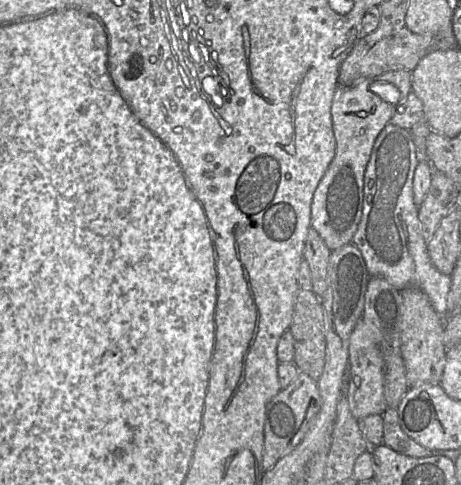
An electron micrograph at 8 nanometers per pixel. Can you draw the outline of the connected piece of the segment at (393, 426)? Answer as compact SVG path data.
M387 408L383 413L383 424L383 444L394 451L414 458L429 457L434 452L415 442L401 429L398 409Z

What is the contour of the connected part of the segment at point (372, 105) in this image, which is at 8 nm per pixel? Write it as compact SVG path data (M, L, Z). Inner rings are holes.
M395 70L358 79L349 86L338 85L334 92L331 122L335 156L319 182L311 203L311 227L331 251L352 243L362 217L364 172L372 147L396 107L403 103L411 90L411 72Z

